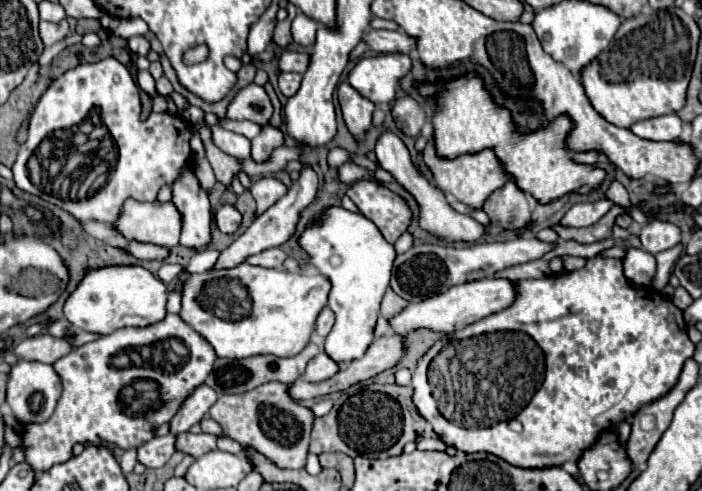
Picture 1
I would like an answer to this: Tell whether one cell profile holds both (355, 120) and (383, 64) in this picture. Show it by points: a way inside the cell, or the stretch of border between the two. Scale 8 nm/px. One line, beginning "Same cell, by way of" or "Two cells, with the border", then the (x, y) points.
Two cells, with the border (347, 80), (362, 97), (365, 97), (379, 108)

